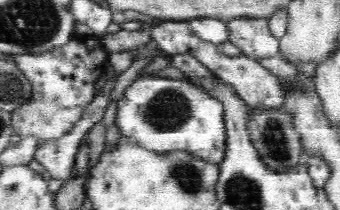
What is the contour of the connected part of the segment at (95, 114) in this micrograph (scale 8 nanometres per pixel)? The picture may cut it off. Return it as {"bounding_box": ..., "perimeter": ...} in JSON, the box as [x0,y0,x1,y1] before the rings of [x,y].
{"bounding_box":[35,81,114,181],"perimeter":[[[114,81],[88,104],[80,120],[76,120],[66,134],[41,143],[35,159],[48,170],[52,178],[66,181],[75,175],[75,167],[79,164],[76,159],[79,152],[83,152],[83,138],[94,124],[102,121],[108,102],[108,90],[112,84]]]}

